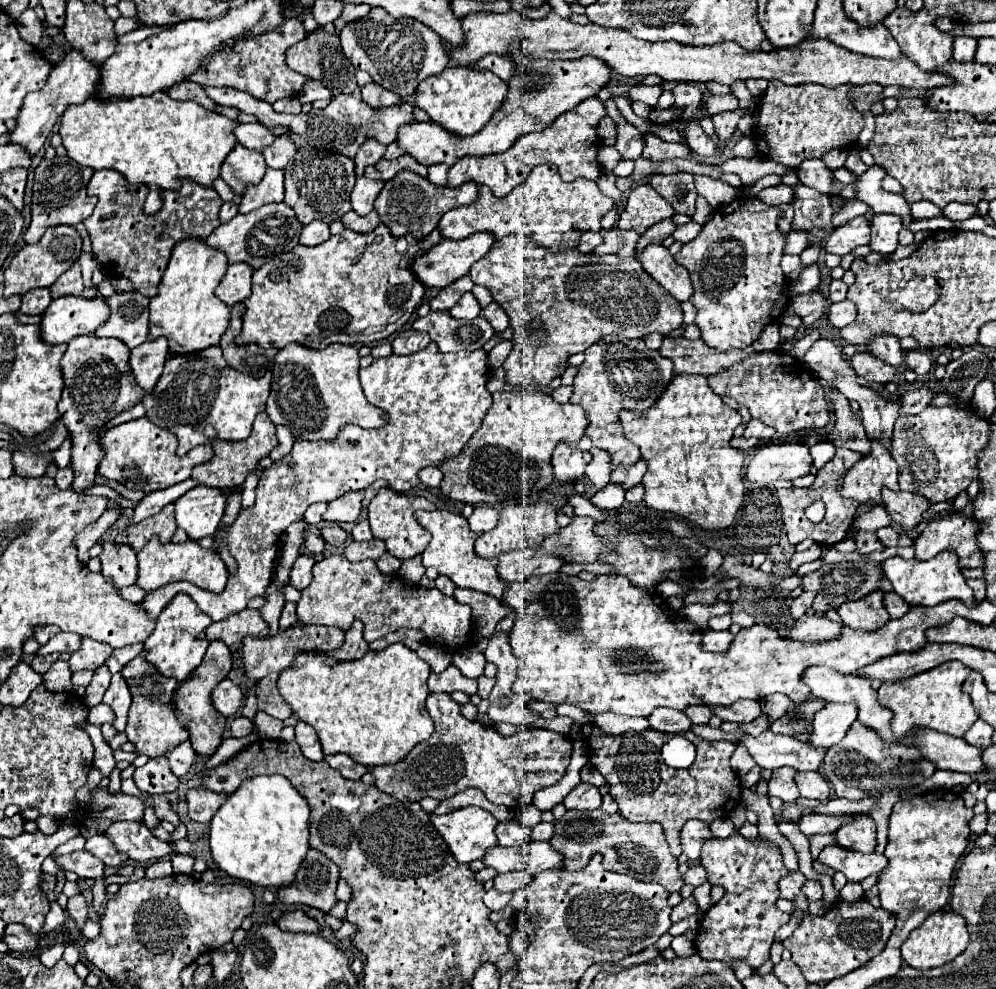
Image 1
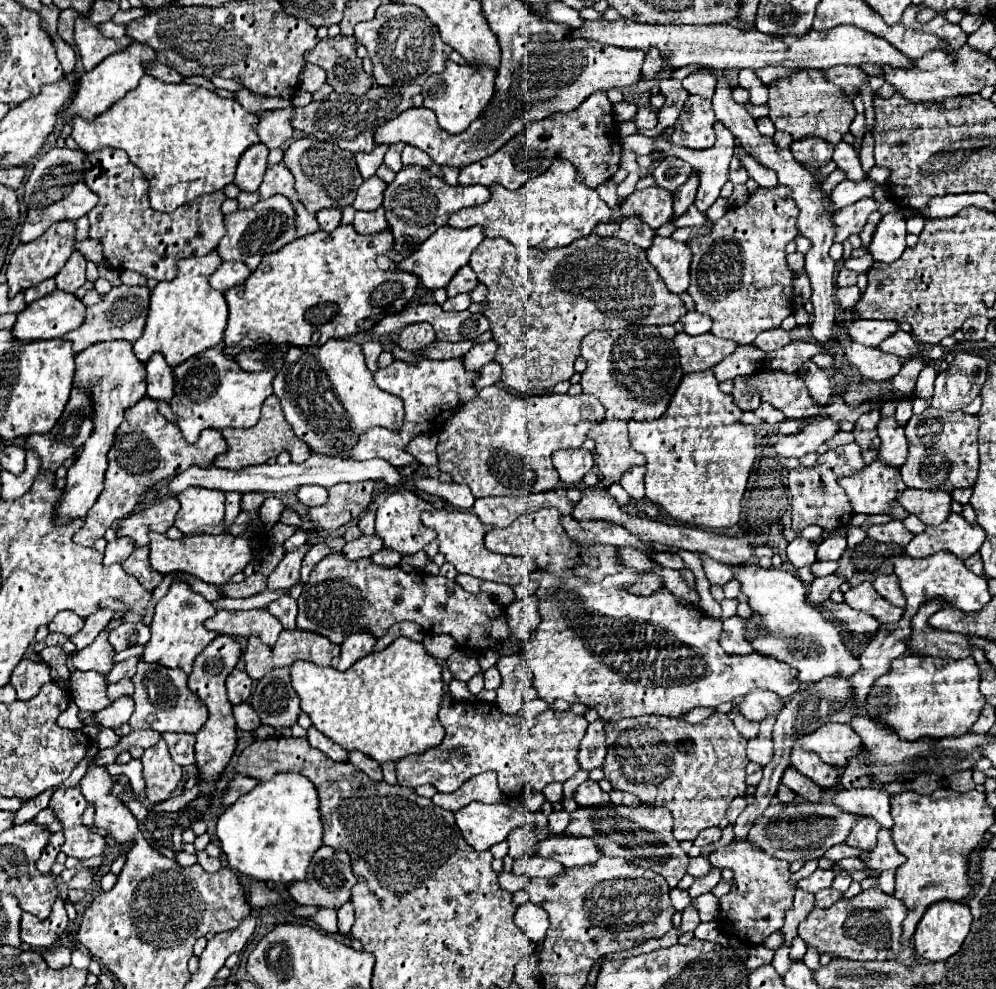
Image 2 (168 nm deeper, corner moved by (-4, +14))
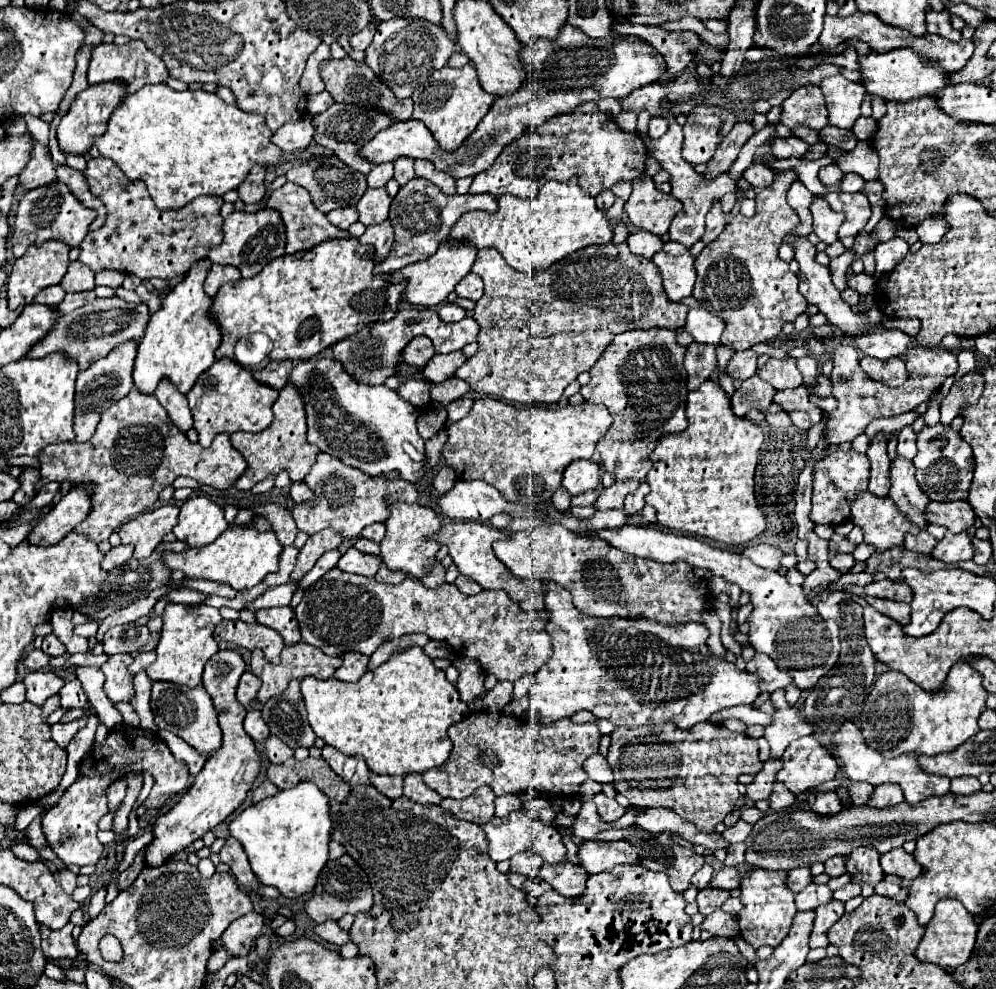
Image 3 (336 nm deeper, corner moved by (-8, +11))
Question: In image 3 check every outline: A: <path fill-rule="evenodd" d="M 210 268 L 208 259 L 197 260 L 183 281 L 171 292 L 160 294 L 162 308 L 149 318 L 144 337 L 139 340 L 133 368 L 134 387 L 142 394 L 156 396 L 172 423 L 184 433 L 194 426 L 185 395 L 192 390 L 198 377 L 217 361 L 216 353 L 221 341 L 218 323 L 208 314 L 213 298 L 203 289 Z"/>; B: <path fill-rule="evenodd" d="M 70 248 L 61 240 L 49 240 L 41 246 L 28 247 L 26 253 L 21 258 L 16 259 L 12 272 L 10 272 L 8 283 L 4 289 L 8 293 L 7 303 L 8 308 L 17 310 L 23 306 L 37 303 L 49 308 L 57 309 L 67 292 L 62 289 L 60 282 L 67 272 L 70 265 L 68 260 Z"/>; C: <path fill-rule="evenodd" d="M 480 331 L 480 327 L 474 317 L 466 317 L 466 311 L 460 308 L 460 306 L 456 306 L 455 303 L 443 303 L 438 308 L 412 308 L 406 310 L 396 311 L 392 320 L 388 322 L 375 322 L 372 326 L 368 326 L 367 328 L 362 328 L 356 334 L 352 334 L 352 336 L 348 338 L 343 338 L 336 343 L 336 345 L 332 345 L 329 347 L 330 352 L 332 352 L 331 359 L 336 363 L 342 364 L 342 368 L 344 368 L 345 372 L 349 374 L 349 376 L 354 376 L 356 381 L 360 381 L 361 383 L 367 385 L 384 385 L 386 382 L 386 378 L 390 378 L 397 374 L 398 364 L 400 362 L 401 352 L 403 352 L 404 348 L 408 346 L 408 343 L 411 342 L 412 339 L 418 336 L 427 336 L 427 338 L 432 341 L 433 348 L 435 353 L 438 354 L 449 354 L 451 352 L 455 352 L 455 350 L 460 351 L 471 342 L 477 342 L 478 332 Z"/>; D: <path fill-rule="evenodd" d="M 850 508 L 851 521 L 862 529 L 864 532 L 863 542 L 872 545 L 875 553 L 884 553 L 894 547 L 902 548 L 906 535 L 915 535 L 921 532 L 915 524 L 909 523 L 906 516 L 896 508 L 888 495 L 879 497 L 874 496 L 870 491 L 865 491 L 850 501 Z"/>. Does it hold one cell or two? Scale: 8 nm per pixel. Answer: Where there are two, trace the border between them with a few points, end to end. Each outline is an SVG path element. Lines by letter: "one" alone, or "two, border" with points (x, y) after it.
A: two, border (153, 394), (157, 384), (163, 378), (167, 379), (181, 393), (185, 394)
B: two, border (58, 285), (54, 284), (44, 287), (35, 296), (35, 302)
C: two, border (437, 308), (438, 316), (446, 323), (458, 321), (465, 317)
D: one

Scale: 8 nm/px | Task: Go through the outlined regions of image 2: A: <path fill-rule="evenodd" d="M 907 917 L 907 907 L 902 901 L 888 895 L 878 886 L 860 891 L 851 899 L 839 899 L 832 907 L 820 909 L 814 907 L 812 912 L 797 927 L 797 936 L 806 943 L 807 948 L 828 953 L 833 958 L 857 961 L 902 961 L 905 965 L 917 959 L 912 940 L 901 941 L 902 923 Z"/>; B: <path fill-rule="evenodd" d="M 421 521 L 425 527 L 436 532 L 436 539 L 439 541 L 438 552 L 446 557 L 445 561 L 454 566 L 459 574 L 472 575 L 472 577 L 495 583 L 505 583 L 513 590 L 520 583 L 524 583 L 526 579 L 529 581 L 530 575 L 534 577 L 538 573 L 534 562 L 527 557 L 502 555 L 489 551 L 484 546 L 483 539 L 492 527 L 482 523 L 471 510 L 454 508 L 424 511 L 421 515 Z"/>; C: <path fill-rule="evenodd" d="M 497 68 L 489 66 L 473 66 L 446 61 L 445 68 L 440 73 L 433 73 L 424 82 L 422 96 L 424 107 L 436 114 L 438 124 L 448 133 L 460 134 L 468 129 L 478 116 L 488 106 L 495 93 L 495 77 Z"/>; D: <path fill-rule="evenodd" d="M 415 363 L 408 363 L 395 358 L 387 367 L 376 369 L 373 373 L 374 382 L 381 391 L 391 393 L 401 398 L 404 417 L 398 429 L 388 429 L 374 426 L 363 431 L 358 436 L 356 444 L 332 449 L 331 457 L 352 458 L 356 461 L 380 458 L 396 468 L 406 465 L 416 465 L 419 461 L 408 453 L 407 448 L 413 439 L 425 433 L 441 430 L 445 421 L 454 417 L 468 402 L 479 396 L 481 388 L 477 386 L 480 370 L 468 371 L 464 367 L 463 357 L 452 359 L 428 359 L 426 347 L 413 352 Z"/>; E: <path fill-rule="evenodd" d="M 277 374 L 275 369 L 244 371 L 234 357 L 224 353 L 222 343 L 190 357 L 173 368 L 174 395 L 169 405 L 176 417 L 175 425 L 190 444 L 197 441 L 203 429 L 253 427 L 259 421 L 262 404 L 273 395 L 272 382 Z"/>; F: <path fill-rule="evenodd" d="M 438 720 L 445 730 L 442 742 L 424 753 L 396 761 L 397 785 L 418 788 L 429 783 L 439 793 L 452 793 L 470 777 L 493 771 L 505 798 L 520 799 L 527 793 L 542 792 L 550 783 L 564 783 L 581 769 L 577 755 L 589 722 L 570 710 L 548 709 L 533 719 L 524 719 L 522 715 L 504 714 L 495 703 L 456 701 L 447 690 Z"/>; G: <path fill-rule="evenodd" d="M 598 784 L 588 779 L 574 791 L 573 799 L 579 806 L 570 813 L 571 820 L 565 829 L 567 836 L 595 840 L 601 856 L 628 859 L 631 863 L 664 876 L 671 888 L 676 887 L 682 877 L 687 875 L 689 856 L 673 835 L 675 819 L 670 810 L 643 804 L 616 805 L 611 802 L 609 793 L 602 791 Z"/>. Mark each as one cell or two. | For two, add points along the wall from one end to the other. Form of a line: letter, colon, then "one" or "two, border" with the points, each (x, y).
A: one
B: one
C: one
D: one
E: one
F: one
G: two, border (610, 802), (594, 805), (578, 806)

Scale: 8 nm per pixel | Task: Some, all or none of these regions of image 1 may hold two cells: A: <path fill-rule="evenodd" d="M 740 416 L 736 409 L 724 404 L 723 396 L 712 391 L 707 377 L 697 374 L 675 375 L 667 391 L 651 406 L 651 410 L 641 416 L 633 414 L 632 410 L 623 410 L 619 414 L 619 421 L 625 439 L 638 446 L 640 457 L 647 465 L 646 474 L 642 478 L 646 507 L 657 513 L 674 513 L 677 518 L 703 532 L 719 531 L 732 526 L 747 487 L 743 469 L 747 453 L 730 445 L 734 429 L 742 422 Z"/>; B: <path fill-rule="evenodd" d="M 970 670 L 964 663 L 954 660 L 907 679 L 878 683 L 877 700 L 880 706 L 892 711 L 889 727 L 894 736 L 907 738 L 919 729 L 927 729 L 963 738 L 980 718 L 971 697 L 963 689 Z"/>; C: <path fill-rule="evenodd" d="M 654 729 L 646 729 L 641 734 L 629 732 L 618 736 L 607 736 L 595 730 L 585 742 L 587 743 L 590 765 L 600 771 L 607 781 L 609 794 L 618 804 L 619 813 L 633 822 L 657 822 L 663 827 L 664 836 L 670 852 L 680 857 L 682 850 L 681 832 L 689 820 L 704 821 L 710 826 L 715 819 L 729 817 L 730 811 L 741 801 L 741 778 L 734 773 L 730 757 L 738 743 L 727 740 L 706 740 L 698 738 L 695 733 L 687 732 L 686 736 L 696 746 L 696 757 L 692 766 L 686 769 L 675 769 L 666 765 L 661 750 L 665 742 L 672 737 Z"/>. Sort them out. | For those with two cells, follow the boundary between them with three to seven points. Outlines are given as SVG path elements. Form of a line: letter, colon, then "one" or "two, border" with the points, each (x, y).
A: one
B: one
C: one

